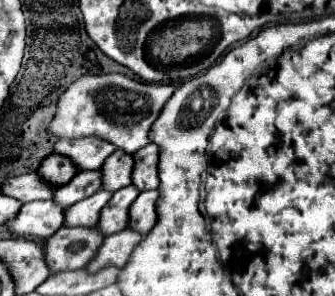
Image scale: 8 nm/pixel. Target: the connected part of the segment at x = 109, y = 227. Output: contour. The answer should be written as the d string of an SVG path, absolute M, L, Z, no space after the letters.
M133 185L115 191L111 201L105 205L103 213L99 215L99 225L97 225L99 233L103 233L107 237L111 233L123 231L129 223L129 207L137 195L139 195L139 191Z

